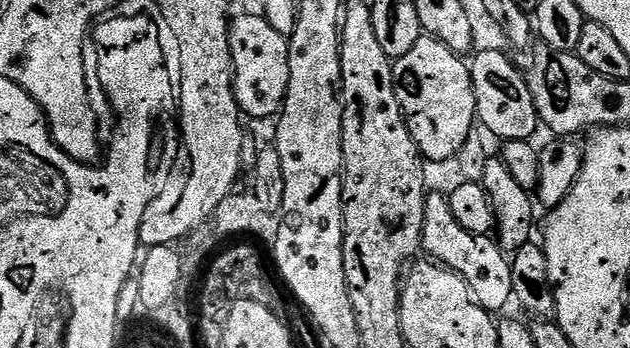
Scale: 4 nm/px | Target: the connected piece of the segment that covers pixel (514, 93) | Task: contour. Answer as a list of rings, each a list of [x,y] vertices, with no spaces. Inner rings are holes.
[[[478,49],[472,55],[469,75],[473,81],[473,91],[475,92],[475,104],[477,105],[477,122],[491,135],[501,138],[505,142],[523,142],[532,136],[538,124],[537,109],[535,100],[531,100],[529,84],[524,73],[517,71],[517,66],[501,50],[481,50]]]

